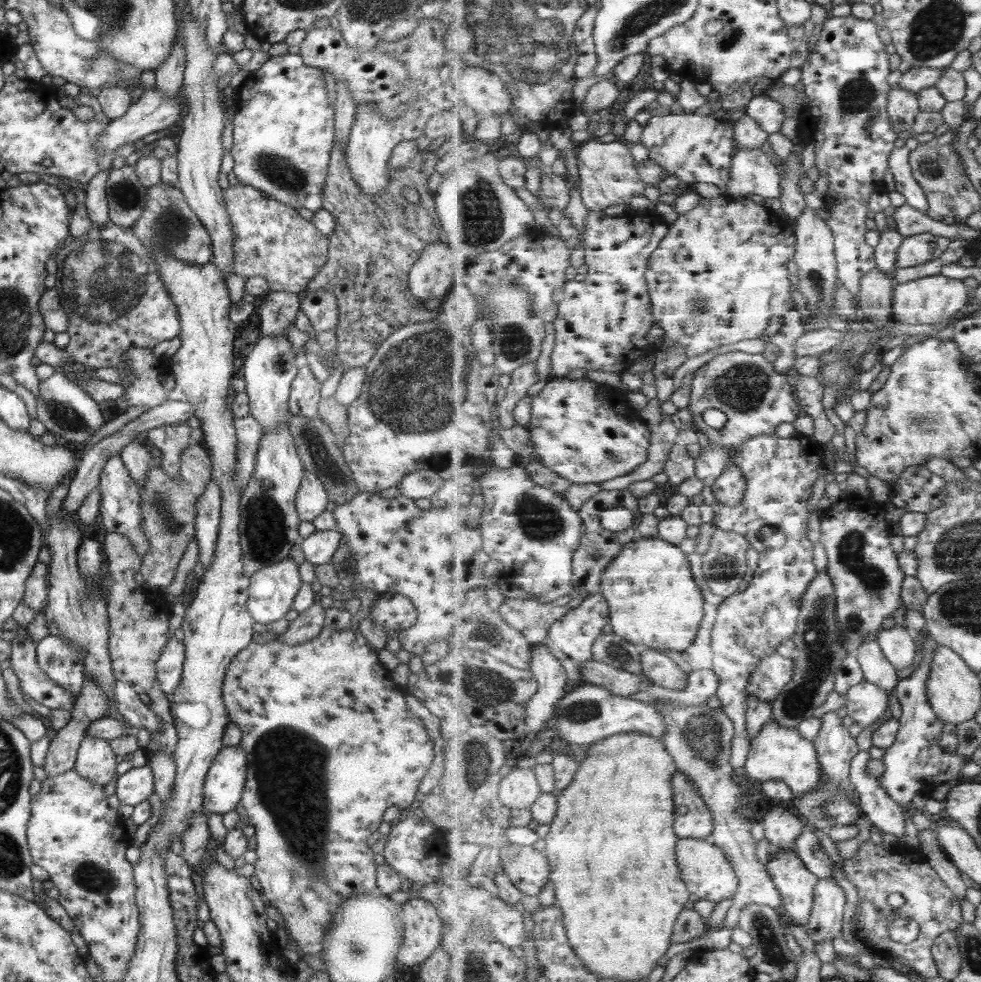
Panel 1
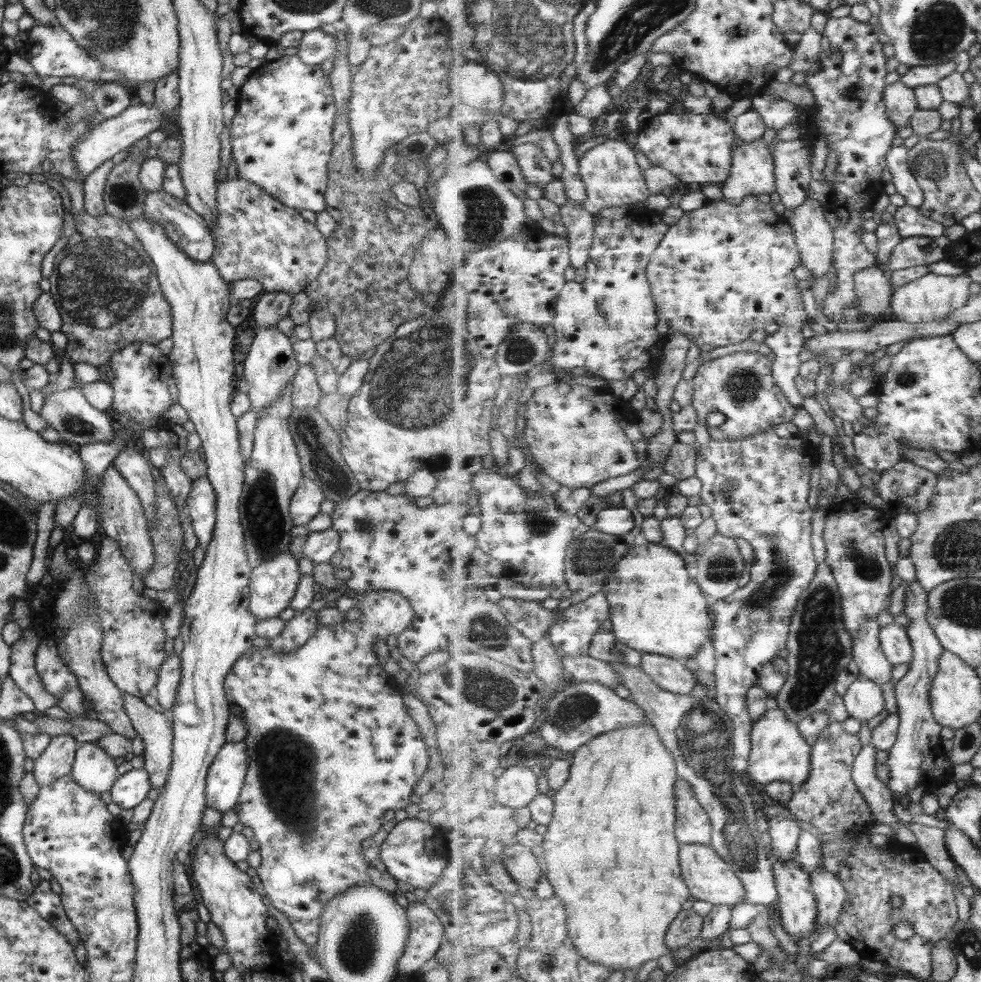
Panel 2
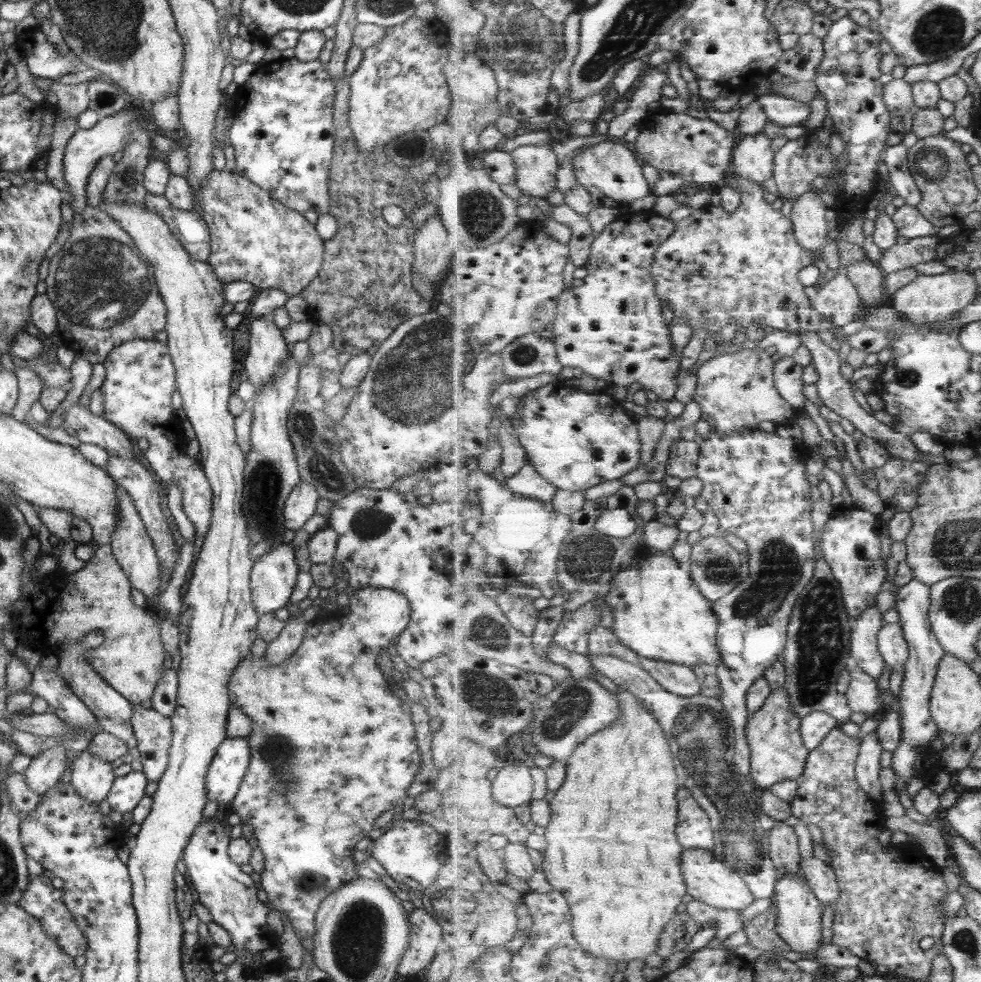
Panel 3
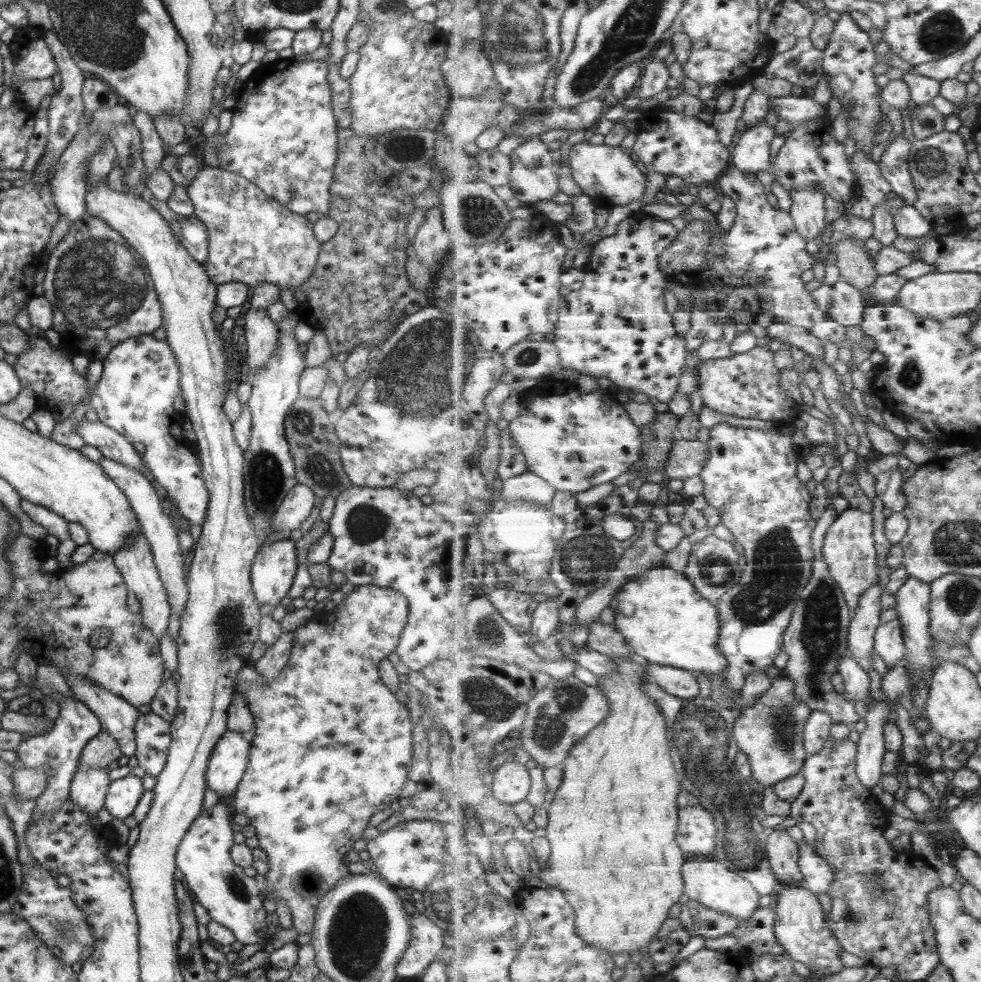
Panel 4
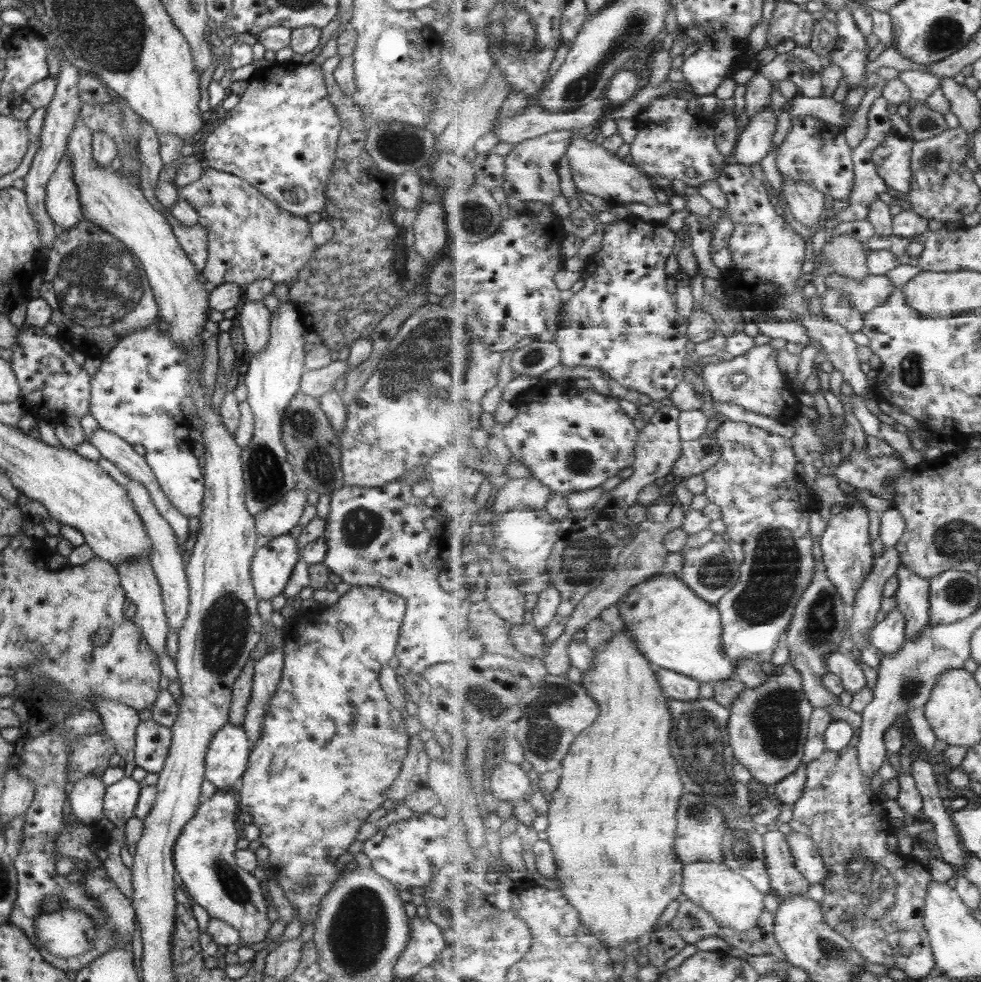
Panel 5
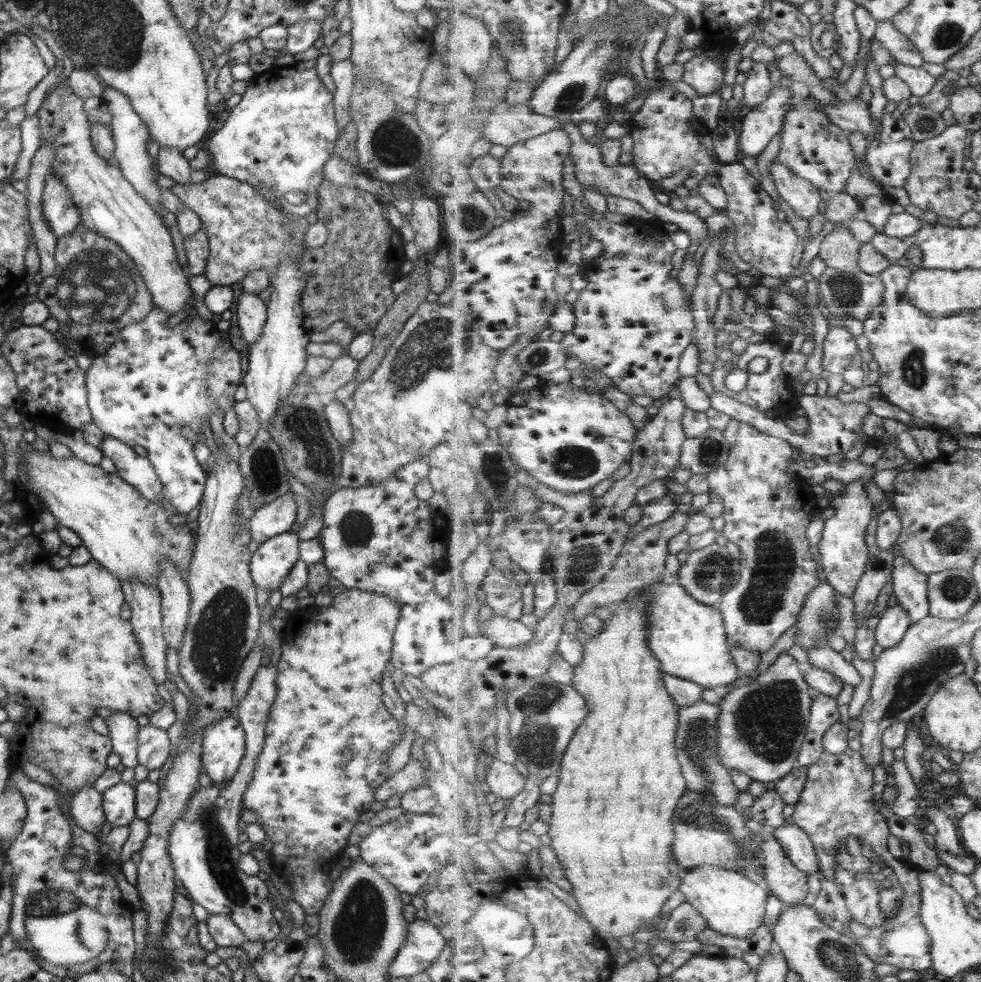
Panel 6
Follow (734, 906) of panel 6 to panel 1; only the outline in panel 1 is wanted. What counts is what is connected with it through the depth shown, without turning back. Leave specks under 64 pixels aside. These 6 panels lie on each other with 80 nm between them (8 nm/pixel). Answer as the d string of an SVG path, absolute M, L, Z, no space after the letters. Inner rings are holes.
M681 838L678 846L678 865L682 872L682 879L686 881L686 885L693 894L699 899L716 903L734 898L739 888L739 878L734 865L722 848L719 848L711 839L699 840L698 838Z

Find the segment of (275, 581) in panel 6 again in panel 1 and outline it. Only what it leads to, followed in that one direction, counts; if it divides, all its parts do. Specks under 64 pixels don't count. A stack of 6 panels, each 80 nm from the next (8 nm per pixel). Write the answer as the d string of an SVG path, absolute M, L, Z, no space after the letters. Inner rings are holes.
M290 558L254 572L246 603L254 622L269 624L283 617L301 584L298 566Z

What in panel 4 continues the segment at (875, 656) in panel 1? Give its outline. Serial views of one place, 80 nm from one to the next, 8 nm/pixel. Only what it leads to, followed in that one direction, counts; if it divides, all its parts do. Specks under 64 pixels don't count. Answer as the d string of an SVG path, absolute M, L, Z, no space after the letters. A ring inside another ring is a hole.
M879 584L871 586L861 600L859 606L853 611L852 621L848 632L848 646L853 658L861 664L865 671L874 670L871 653L875 652L875 639L877 629L881 626L881 596L884 590Z

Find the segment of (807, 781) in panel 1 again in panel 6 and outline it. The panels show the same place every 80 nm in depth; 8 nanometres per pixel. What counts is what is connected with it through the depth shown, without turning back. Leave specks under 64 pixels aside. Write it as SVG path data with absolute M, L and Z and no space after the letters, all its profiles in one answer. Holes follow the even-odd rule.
M780 654L753 682L729 690L722 697L716 746L721 764L731 771L744 772L754 780L773 786L797 766L813 702L810 684L807 684L798 660Z

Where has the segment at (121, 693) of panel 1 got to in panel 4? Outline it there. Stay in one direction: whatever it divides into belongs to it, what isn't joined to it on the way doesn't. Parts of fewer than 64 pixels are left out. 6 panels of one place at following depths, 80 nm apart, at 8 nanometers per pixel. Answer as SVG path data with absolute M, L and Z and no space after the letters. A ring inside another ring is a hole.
M152 712L138 713L134 724L134 755L145 774L156 777L163 768L170 743L170 726Z

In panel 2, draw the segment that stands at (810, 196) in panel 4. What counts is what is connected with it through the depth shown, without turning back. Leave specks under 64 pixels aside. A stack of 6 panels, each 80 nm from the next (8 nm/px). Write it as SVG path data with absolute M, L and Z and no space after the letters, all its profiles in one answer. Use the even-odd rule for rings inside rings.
M815 198L807 200L797 207L789 218L794 228L795 238L802 250L802 266L812 271L810 287L823 274L831 270L834 264L835 237L831 224L825 220L826 207Z

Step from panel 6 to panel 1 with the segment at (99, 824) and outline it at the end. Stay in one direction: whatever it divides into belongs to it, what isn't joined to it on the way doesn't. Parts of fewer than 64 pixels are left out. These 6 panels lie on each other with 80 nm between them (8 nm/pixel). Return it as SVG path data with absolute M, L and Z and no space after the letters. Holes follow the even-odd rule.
M85 736L80 740L72 769L89 784L104 787L117 777L115 766L115 755L107 740L94 736Z

